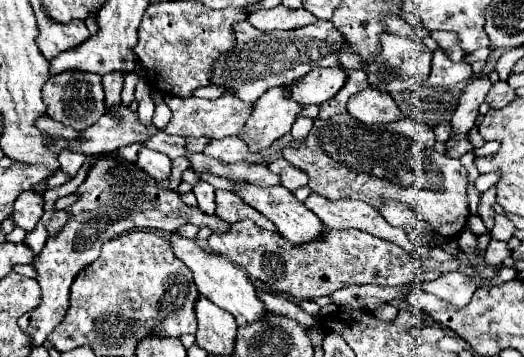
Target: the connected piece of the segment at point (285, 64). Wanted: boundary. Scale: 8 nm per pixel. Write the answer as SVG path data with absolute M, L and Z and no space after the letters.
M240 21L236 23L234 31L236 47L226 55L220 55L220 59L214 65L212 83L222 83L226 89L236 91L236 95L246 103L254 103L270 87L294 83L296 79L300 79L300 75L306 75L316 67L338 67L340 53L352 51L352 47L344 43L344 37L340 35L340 31L336 31L334 23L330 21L314 21L312 25L300 27L296 31L272 33L258 31L248 21Z

